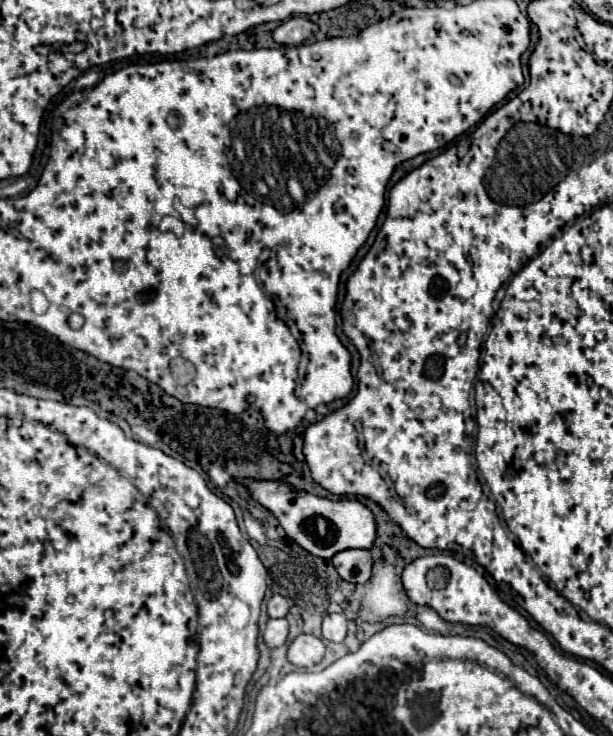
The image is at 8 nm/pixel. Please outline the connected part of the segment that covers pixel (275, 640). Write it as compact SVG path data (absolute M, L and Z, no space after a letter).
M268 619L264 641L268 647L282 647L288 637L288 621L286 619Z

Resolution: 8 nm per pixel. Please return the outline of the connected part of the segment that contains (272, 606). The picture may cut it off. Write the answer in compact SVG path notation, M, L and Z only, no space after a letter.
M274 595L268 601L268 615L270 617L286 617L288 609L290 609L290 605L288 605L288 601L282 595Z

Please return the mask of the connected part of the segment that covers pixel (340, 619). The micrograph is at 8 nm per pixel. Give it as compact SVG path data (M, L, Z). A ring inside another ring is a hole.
M330 613L322 621L322 637L328 641L344 641L346 637L346 617L340 613Z

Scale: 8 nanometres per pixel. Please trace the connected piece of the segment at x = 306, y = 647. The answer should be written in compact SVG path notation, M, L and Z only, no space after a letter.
M298 635L288 645L288 661L296 667L310 669L324 657L324 643L314 635Z

